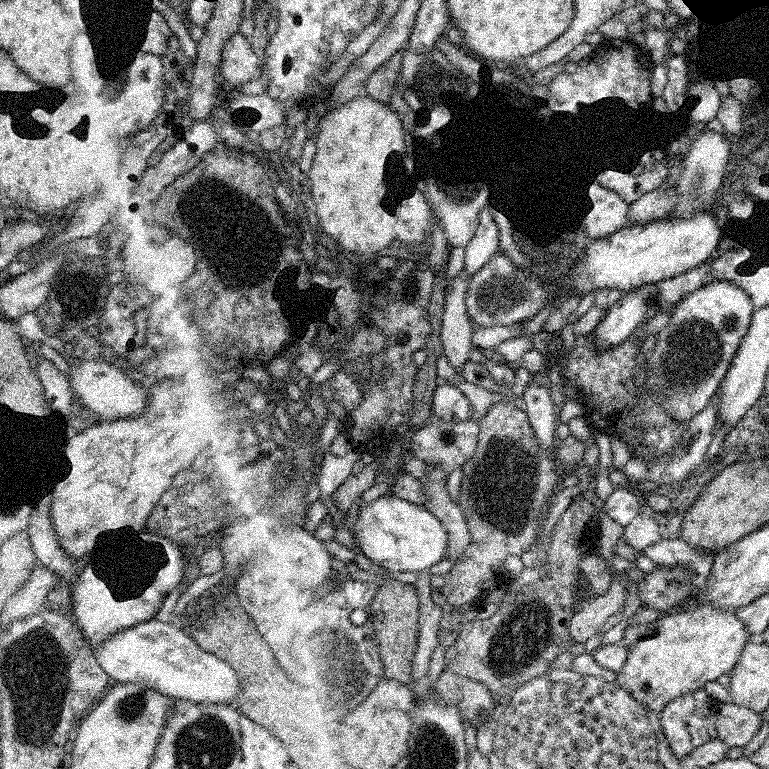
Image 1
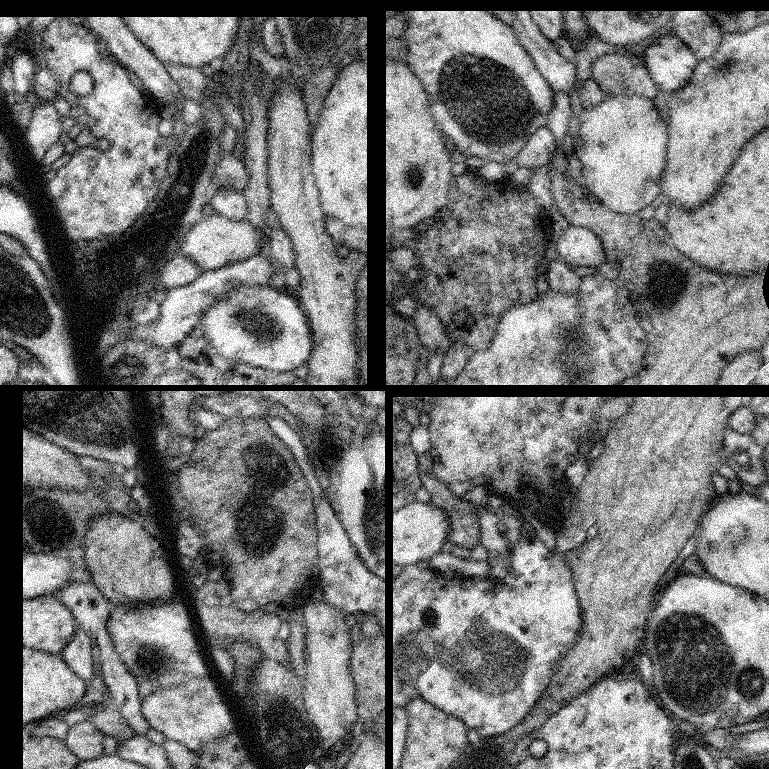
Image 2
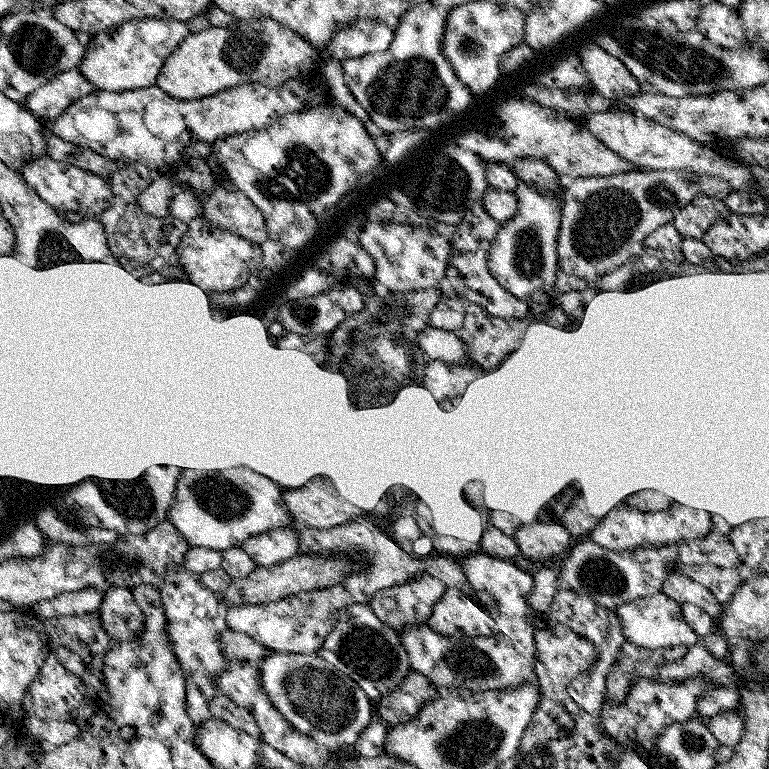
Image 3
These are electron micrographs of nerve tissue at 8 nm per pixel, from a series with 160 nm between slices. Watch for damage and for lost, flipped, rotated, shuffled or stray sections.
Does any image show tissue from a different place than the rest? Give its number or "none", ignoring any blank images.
3

